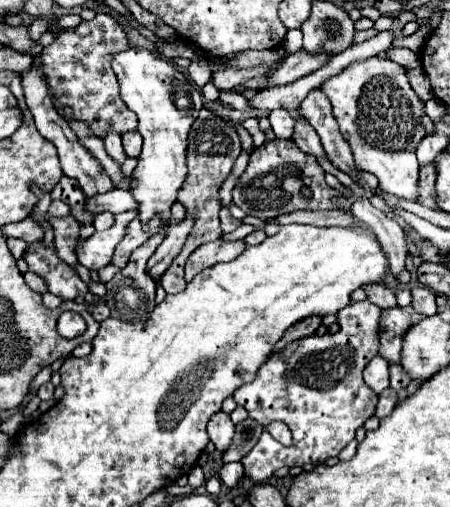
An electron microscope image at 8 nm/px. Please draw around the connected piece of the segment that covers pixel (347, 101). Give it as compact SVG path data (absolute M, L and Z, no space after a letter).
M383 57L351 63L351 67L335 75L335 79L327 79L321 91L333 105L333 117L353 149L357 167L377 175L383 191L407 201L417 201L419 163L415 147L423 139L421 113L425 105L411 89L405 69Z

